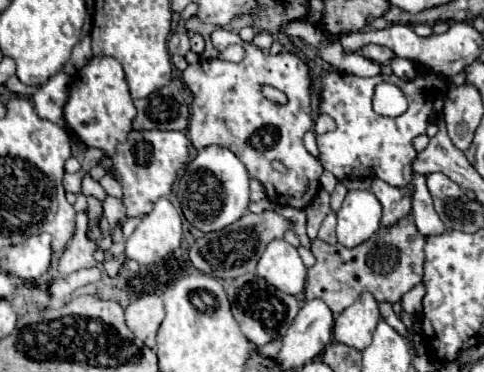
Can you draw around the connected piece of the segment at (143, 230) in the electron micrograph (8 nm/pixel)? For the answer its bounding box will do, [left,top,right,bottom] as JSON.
[125,197,181,265]

